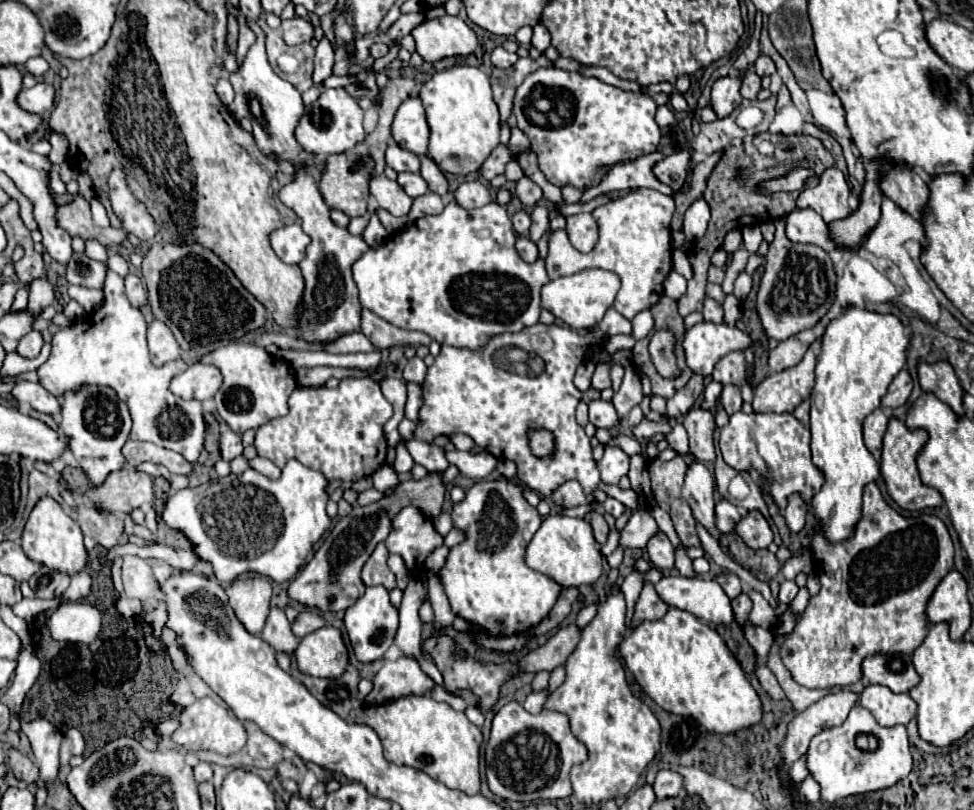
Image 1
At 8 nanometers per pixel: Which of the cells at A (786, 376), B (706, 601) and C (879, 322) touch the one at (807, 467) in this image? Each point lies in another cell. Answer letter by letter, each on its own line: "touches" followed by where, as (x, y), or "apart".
A: touches (773, 412)
B: apart
C: touches (814, 464)

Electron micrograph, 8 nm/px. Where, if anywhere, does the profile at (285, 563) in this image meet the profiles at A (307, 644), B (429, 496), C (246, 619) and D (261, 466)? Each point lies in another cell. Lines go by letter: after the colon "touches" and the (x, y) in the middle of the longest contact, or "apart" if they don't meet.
A: apart
B: touches (311, 554)
C: touches (251, 573)
D: touches (265, 475)

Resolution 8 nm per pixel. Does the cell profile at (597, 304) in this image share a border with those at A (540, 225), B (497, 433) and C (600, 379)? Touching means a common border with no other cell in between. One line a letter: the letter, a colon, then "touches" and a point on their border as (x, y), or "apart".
A: apart
B: touches (585, 329)
C: apart

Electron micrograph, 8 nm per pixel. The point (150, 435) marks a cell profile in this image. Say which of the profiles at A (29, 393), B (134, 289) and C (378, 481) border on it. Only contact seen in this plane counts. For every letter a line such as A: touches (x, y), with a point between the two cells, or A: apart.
A: touches (48, 390)
B: touches (127, 297)
C: apart

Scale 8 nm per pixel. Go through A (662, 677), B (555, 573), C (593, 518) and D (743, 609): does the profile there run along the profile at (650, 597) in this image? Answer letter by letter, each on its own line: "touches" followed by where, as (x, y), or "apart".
A: touches (651, 620)
B: apart
C: apart
D: apart

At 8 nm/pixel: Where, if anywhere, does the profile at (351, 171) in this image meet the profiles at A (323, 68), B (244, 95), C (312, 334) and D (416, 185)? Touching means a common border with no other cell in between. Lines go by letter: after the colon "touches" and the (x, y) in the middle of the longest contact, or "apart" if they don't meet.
A: apart
B: touches (322, 165)
C: touches (321, 194)
D: apart

